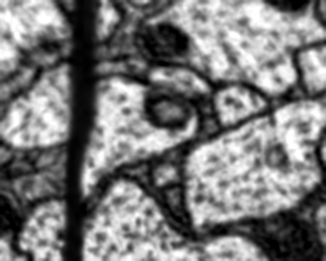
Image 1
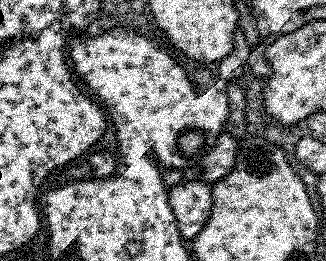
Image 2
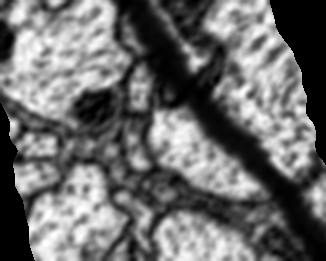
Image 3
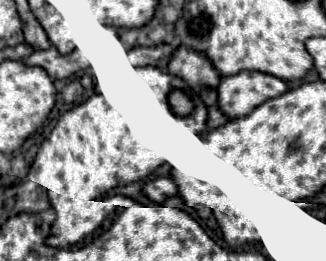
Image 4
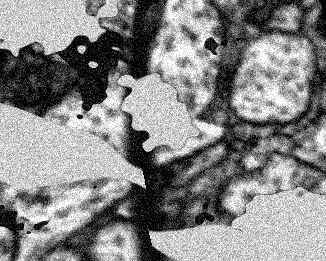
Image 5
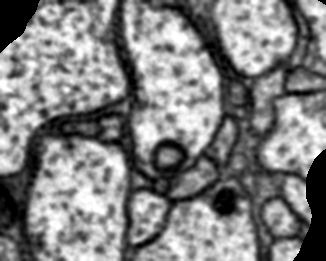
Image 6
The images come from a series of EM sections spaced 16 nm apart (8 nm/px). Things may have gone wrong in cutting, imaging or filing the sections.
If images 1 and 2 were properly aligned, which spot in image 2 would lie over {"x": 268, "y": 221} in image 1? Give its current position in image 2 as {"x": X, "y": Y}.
{"x": 48, "y": 254}

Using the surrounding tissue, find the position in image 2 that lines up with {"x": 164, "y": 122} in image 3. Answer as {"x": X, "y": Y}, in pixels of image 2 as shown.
{"x": 208, "y": 116}

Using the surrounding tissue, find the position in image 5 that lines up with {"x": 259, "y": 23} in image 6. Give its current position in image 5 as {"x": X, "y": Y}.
{"x": 277, "y": 88}

